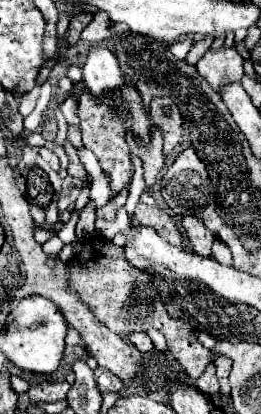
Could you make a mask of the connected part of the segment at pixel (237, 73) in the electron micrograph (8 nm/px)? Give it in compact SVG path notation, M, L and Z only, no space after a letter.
M235 47L209 49L197 63L201 75L211 83L213 89L223 87L231 81L241 81L243 77L243 57Z

